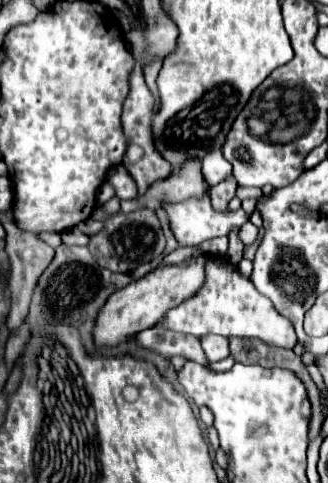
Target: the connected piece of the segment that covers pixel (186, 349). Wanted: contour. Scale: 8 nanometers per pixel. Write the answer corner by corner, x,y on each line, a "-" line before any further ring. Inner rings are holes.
153,326
147,328
143,332
137,334
137,342
157,350
161,356
165,358
173,358
173,356
183,356
187,360
199,362
199,364
207,364
205,354
199,346
199,338
191,336
191,334
181,334
181,332
171,332
163,326

